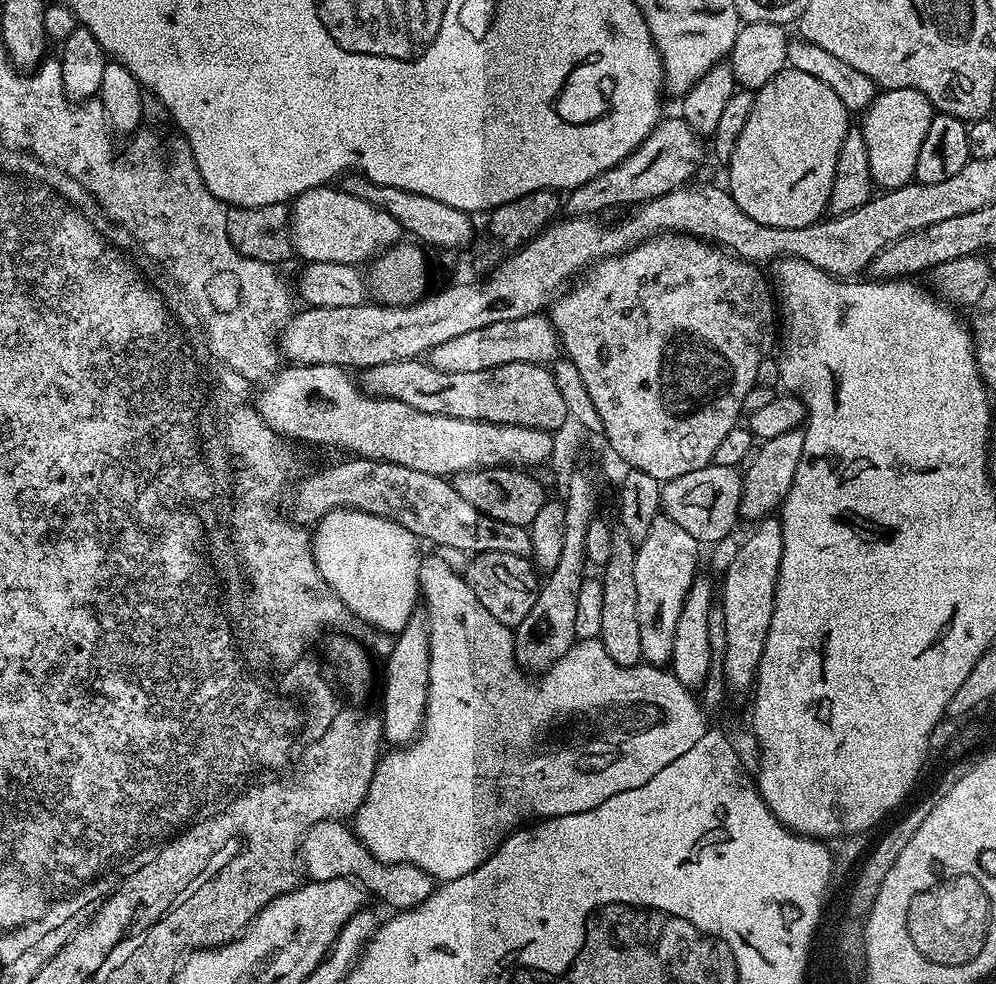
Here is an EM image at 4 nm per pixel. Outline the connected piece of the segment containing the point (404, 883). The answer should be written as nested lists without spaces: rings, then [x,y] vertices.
[[[323,820],[310,826],[310,830],[300,837],[298,864],[304,867],[309,881],[355,880],[365,893],[373,892],[396,912],[418,906],[430,896],[434,887],[430,874],[413,864],[381,864],[364,849],[355,831],[346,825],[344,820]]]

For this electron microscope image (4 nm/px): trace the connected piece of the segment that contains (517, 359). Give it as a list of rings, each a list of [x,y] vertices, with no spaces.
[[[544,314],[487,324],[467,334],[458,334],[448,342],[438,342],[426,353],[428,364],[434,366],[434,370],[442,370],[446,374],[490,370],[503,364],[544,364],[555,361],[557,356],[558,333],[551,319]]]

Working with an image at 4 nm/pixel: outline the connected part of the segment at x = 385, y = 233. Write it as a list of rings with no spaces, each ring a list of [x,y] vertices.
[[[340,186],[311,188],[291,201],[290,231],[293,253],[310,264],[338,262],[360,266],[363,260],[371,261],[402,240],[400,224],[386,210],[346,194]]]

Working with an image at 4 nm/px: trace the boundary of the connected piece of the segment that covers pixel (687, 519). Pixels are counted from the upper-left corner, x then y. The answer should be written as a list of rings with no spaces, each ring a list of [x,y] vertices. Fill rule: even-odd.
[[[709,464],[702,470],[682,474],[682,478],[663,481],[660,489],[660,507],[663,515],[678,522],[686,534],[690,534],[701,545],[713,546],[727,536],[733,535],[740,514],[740,485],[742,476],[737,469]]]

